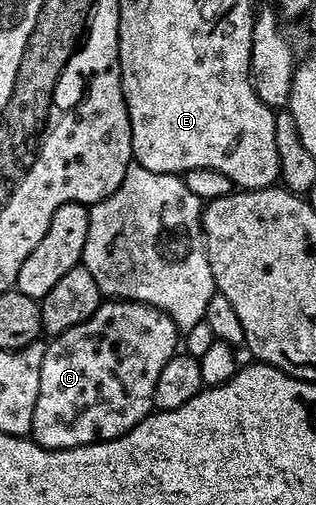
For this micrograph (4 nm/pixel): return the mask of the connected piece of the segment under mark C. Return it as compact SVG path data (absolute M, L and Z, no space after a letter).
M117 299L103 300L102 306L94 312L84 323L64 331L60 336L53 338L44 351L44 363L40 363L40 395L36 395L36 411L32 411L32 439L45 449L71 449L81 445L91 445L97 441L111 441L122 437L128 430L136 428L140 422L149 417L154 409L154 392L156 379L160 371L164 371L164 363L172 359L180 345L180 331L172 318L163 309L146 305L143 301L120 301Z

